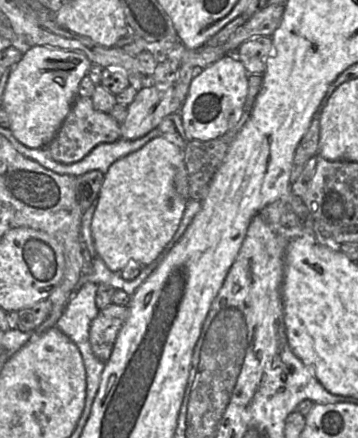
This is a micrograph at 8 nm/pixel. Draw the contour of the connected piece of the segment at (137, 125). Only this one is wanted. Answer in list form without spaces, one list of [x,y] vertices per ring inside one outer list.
[[[146,86],[127,106],[127,117],[120,124],[121,138],[135,140],[157,128],[169,114],[179,112],[183,103],[176,98],[174,86]]]

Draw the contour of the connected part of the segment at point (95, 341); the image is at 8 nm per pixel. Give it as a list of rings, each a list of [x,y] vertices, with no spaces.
[[[109,304],[99,310],[89,329],[89,341],[94,355],[106,363],[112,353],[117,335],[129,314],[127,306]]]

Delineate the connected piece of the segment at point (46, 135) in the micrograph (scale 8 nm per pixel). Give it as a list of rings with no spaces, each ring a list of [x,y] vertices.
[[[30,47],[11,71],[2,98],[14,137],[28,148],[45,148],[69,114],[78,97],[80,82],[91,65],[89,58],[80,51]]]

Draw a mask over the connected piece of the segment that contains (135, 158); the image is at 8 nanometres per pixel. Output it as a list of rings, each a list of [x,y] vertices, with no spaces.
[[[158,136],[137,151],[115,161],[104,174],[91,221],[91,235],[97,256],[111,271],[120,272],[129,263],[142,266],[152,263],[173,238],[188,203],[174,185],[176,171],[181,166],[185,166],[184,150]]]

